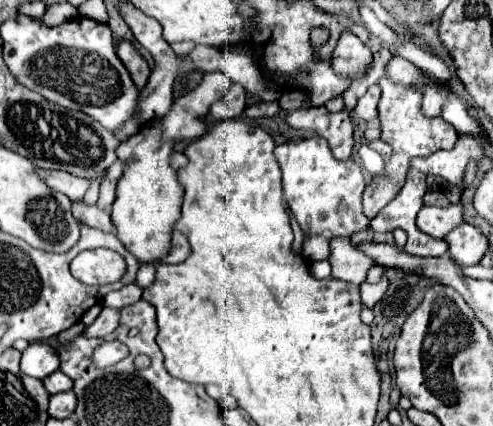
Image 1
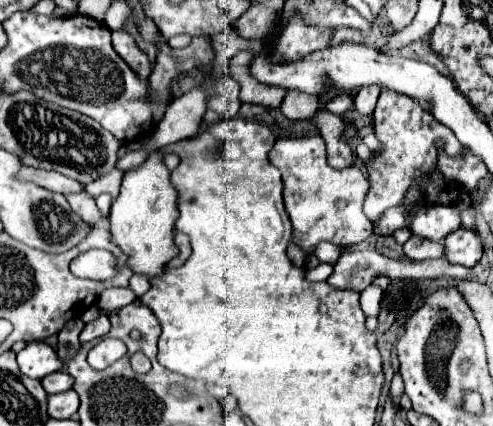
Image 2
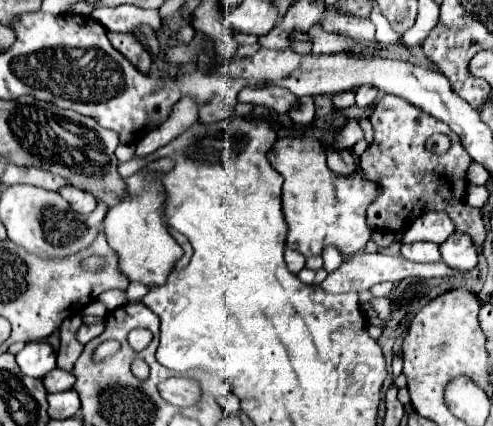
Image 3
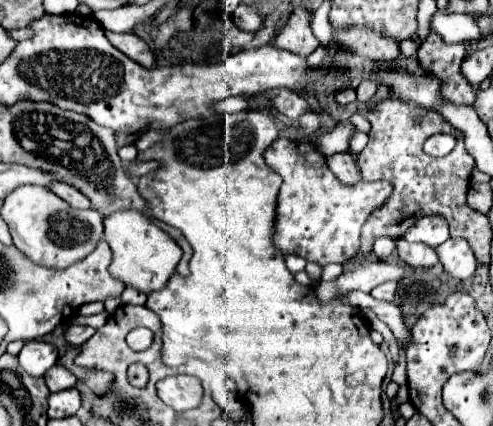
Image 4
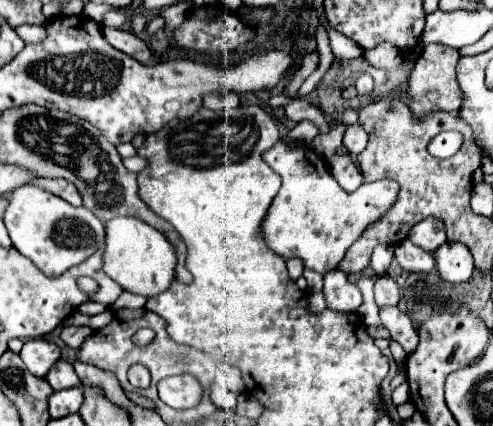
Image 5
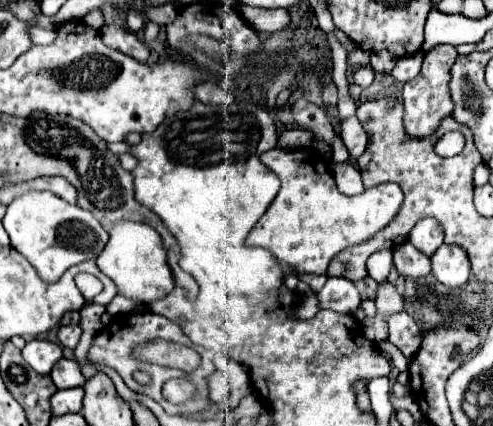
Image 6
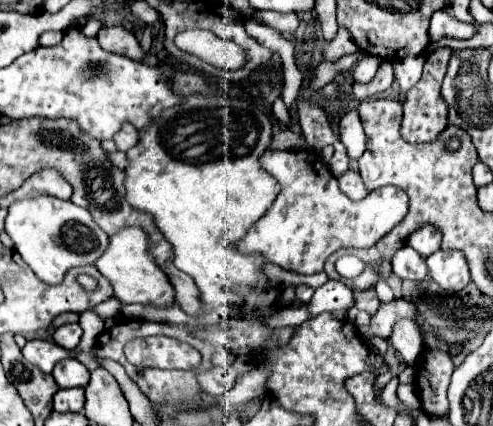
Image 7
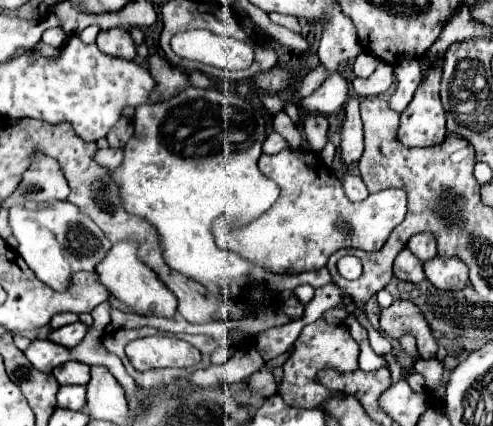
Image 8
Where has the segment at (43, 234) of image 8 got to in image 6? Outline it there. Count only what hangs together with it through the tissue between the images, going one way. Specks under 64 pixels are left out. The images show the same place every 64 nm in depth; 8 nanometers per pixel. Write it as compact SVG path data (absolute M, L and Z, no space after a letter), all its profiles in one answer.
M28 192L16 198L8 206L2 224L12 240L12 246L46 282L56 282L70 266L96 258L108 242L108 232L88 210L60 200L52 192Z

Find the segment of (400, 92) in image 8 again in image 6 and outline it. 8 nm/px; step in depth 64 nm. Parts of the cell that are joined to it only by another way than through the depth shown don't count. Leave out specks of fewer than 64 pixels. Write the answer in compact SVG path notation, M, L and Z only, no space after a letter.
M418 52L416 56L404 56L404 58L396 60L396 66L392 70L392 75L396 81L405 84L420 72L422 60L424 60L422 52Z

